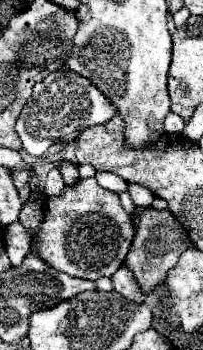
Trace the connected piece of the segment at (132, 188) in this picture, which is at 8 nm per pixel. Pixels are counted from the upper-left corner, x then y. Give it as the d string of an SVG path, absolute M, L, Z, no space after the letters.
M129 183L127 185L127 191L129 191L129 195L131 195L131 199L133 199L133 203L137 207L149 207L153 203L153 193L149 193L143 185Z

